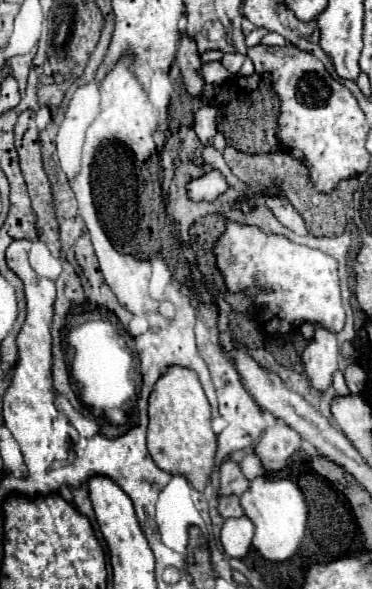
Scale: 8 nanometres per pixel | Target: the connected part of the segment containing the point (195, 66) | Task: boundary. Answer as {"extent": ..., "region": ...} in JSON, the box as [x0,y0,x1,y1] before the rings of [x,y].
{"extent":[175,36,205,96],"region":[[[181,36],[175,62],[177,62],[179,70],[181,70],[185,90],[191,96],[201,96],[203,86],[205,86],[205,80],[201,76],[201,58],[199,58],[195,42],[189,36]]]}

